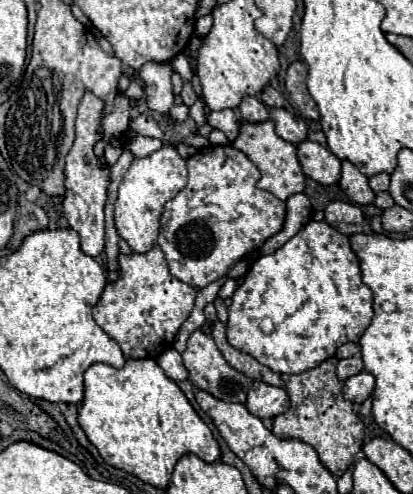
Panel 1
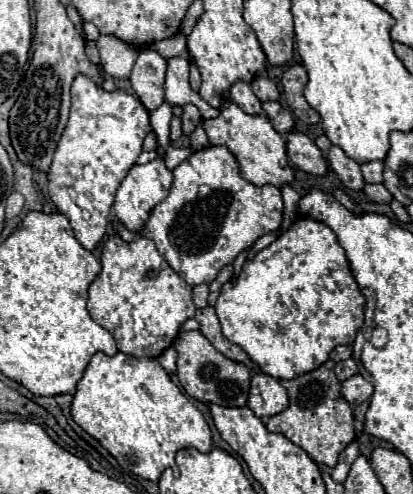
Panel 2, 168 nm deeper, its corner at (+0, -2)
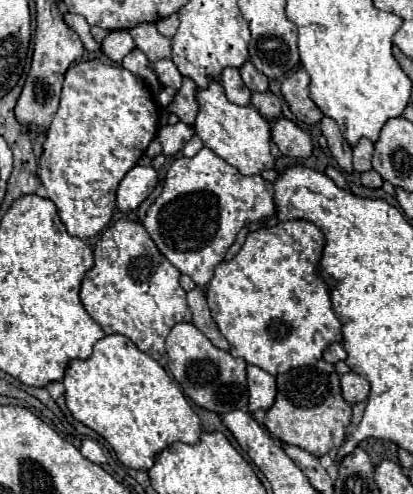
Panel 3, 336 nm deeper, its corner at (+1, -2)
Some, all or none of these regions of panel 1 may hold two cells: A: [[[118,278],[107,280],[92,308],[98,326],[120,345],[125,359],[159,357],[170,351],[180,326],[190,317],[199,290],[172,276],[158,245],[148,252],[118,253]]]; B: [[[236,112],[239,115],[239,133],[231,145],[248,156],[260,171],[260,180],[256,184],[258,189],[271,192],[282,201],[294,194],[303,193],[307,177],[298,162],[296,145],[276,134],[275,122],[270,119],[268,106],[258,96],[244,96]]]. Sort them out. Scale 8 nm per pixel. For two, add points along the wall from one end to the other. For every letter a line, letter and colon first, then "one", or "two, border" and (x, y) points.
A: one
B: two, border (239, 119), (241, 118), (246, 121), (269, 119)

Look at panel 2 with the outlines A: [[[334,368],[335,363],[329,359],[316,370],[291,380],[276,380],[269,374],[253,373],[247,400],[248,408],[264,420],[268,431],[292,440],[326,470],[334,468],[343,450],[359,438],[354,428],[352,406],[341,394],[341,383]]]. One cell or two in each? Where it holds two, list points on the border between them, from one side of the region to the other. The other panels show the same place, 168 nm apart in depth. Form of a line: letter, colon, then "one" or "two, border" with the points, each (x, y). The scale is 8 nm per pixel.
A: two, border (279, 380), (278, 382), (286, 390), (289, 404), (282, 412), (269, 416), (264, 420)

